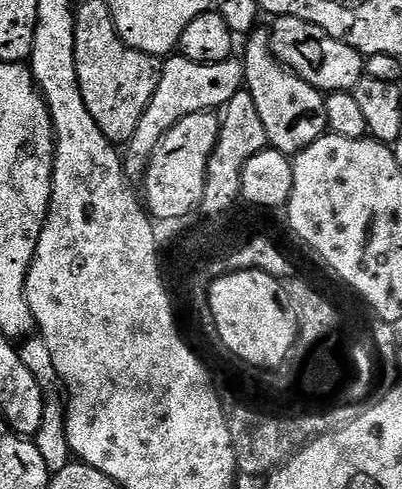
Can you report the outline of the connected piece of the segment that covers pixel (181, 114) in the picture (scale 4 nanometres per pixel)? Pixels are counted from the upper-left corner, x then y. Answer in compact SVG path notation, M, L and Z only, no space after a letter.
M180 56L170 57L162 65L159 88L155 88L155 96L151 96L151 104L147 104L147 112L143 112L143 120L139 120L139 128L135 128L135 136L124 147L125 177L130 180L144 179L151 156L159 140L168 130L175 128L179 120L195 112L224 108L231 100L231 96L235 96L235 92L243 89L244 85L245 67L236 57L219 64L199 64Z

